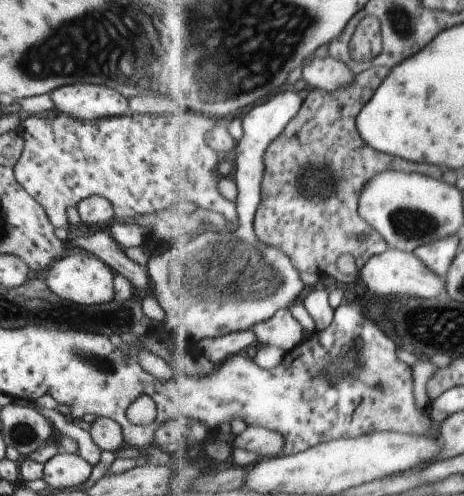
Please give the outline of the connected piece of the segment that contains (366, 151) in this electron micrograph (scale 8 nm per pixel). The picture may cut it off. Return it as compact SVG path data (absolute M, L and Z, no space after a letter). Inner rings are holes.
M377 66L356 75L356 80L350 86L340 88L338 92L310 88L310 94L298 116L290 122L286 132L272 142L266 152L267 170L263 182L262 204L258 210L259 214L255 216L256 232L262 242L286 252L301 271L329 274L337 283L343 285L360 282L368 262L390 248L390 244L376 227L360 216L360 198L366 184L378 174L390 170L392 162L388 153L377 151L364 140L358 126L360 114L372 102L390 74L392 68ZM348 254L352 255L357 266L356 272L352 274L342 272L340 266L340 262L344 262Z

